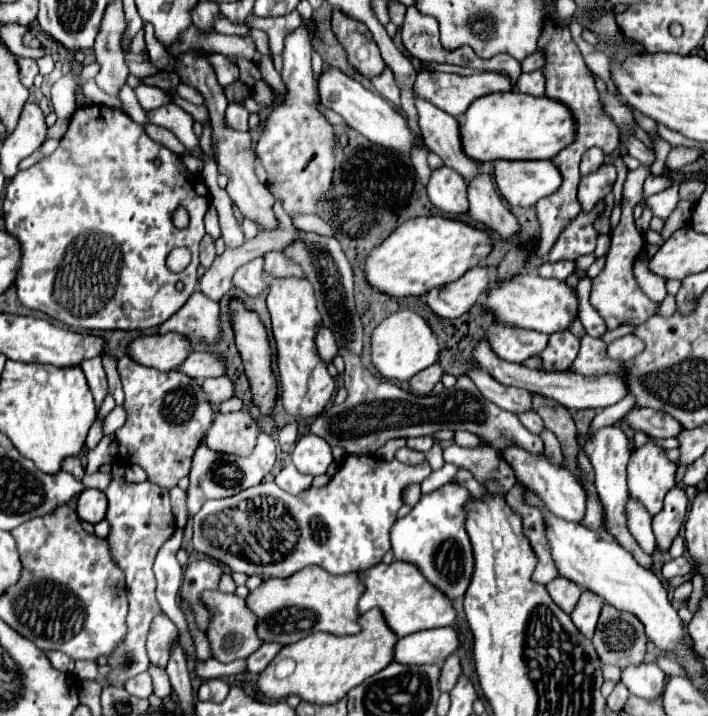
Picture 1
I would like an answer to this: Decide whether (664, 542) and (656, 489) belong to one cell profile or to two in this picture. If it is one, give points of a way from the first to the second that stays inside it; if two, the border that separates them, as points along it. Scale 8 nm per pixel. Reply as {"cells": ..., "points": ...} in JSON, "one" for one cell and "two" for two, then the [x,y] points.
{"cells":"two","points":[[653,517],[656,514],[658,514],[658,512],[662,511],[664,505],[664,498],[666,497],[666,494],[672,488],[674,488],[675,485]]}

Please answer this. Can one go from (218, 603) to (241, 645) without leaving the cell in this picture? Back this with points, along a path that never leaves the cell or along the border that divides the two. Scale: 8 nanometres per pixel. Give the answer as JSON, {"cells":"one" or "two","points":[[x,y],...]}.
{"cells":"one","points":[[228,623]]}

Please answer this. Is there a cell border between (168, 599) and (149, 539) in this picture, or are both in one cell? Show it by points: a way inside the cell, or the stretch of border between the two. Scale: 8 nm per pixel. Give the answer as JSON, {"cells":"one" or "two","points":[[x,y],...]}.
{"cells":"two","points":[[162,613],[155,595],[157,580],[153,571],[153,563],[160,548],[172,537],[172,534],[177,529]]}

